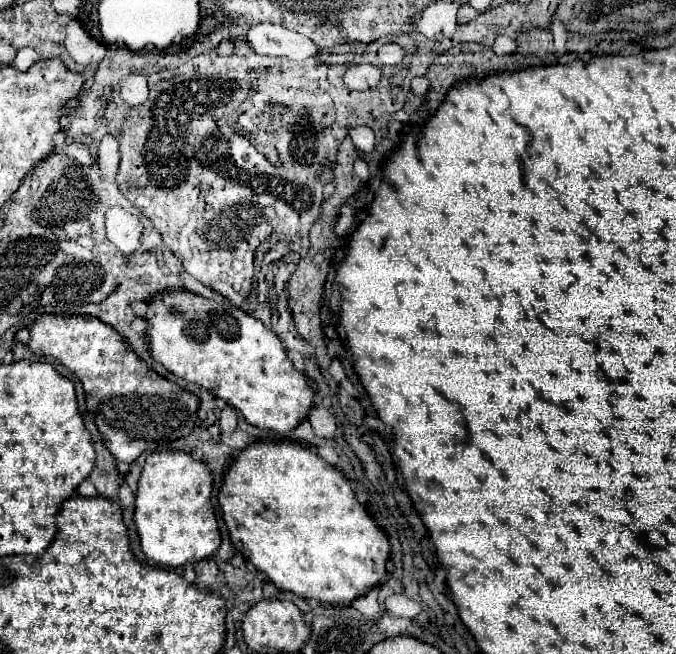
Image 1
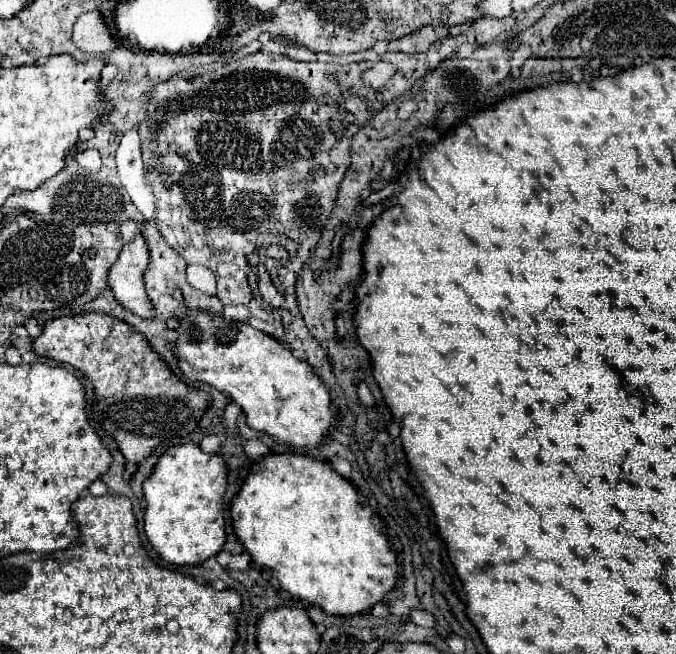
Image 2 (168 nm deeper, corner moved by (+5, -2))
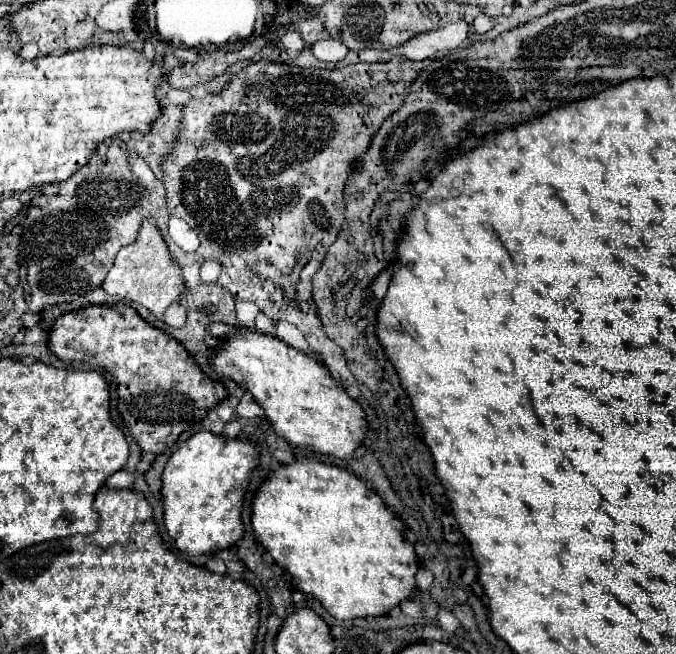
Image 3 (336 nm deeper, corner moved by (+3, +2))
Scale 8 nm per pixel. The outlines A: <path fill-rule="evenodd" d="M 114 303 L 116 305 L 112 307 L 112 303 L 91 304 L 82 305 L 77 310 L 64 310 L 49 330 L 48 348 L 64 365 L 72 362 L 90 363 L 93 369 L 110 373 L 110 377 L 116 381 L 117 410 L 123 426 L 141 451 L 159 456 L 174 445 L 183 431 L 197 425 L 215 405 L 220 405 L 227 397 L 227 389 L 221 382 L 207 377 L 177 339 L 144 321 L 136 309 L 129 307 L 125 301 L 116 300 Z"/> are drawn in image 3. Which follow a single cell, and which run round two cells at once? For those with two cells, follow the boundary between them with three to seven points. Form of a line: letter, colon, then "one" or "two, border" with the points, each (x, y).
A: one

